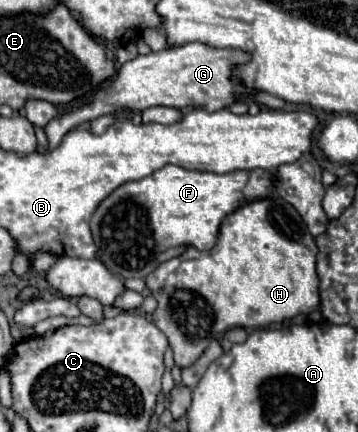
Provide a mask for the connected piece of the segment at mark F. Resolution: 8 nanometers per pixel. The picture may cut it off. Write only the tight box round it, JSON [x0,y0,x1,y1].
[90,165,274,279]

